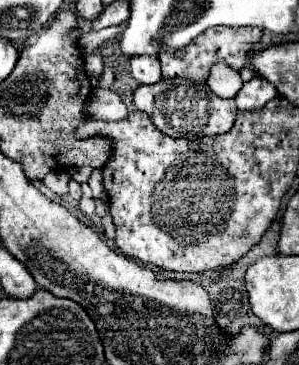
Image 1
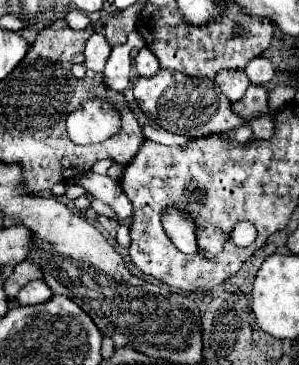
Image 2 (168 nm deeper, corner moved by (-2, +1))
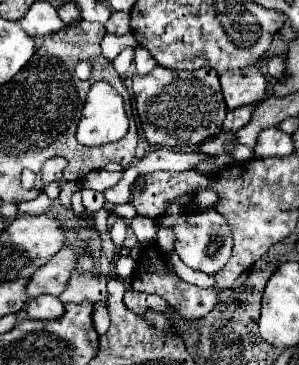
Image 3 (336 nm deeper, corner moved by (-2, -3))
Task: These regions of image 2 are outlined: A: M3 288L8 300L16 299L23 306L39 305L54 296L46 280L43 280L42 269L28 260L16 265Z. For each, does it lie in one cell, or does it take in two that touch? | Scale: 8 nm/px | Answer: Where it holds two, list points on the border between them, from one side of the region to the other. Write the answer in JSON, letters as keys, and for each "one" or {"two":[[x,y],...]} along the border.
{"A":{"two":[[42,279],[37,278],[28,282],[19,291],[17,299]]}}

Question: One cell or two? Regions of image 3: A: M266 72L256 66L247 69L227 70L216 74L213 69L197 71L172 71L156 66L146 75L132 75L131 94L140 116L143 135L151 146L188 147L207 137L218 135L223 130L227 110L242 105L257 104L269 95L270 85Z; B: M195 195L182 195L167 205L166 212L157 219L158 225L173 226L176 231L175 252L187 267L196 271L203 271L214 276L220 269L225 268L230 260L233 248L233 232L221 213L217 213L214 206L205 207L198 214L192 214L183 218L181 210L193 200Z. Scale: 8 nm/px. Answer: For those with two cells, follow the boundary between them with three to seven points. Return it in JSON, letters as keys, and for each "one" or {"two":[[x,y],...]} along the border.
{"A":{"two":[[219,74],[218,82],[227,109]]},"B":"one"}

